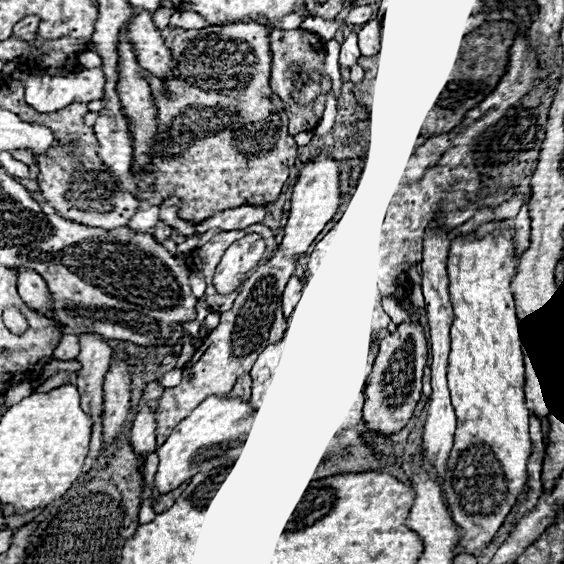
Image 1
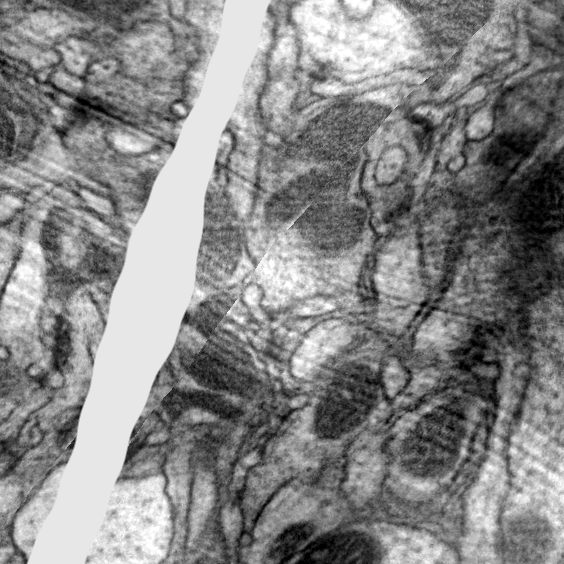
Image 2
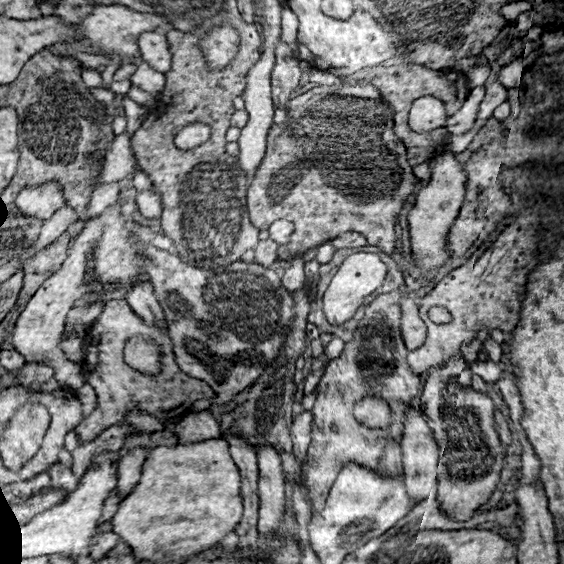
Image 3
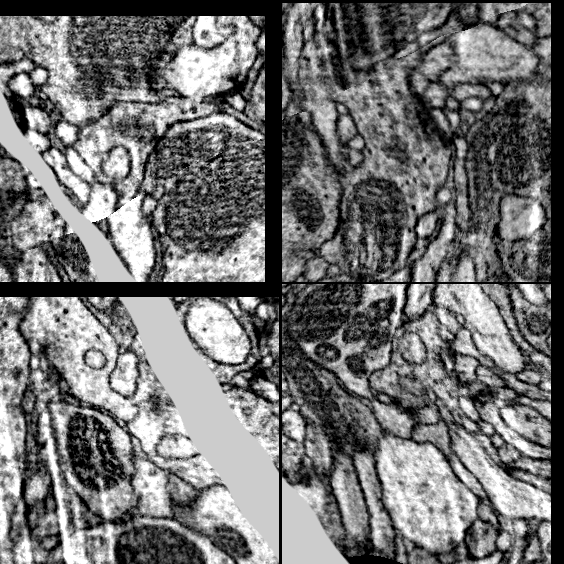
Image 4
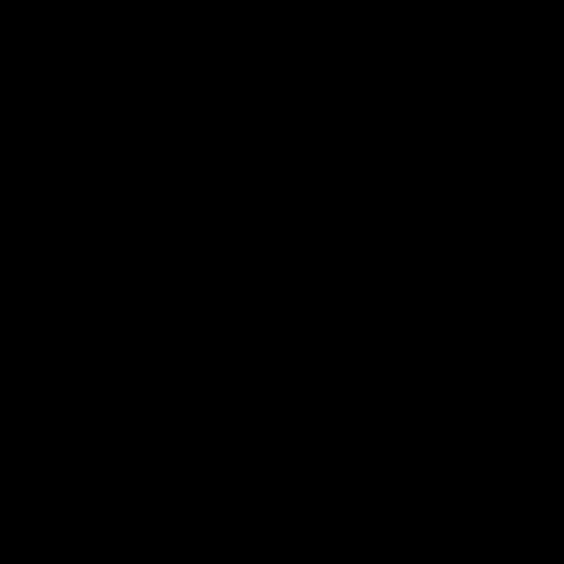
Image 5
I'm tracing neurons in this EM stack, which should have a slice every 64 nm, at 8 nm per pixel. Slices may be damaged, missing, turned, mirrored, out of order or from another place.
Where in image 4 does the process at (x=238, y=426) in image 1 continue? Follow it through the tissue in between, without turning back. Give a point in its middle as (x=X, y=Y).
(x=258, y=544)

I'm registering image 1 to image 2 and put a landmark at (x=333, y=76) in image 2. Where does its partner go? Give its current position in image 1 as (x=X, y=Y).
(x=193, y=10)

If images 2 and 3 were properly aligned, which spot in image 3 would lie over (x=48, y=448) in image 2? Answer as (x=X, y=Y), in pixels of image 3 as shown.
(x=102, y=473)

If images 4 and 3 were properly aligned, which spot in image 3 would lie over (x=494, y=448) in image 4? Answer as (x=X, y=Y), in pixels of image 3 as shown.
(x=72, y=463)

